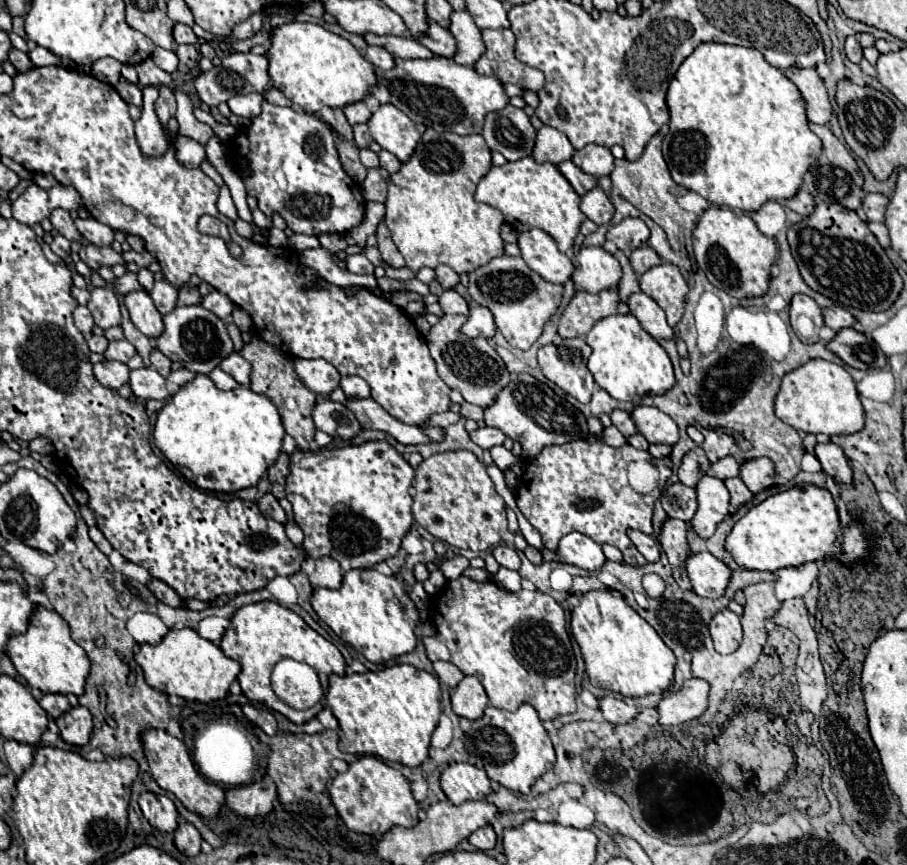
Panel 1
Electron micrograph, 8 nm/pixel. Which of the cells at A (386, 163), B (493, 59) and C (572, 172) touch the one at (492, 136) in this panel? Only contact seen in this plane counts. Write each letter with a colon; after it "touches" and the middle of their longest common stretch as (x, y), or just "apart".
A: apart
B: apart
C: apart

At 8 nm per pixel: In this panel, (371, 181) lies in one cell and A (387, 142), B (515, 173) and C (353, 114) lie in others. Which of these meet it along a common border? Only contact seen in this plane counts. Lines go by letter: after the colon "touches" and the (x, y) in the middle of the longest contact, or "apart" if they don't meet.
A: apart
B: apart
C: apart

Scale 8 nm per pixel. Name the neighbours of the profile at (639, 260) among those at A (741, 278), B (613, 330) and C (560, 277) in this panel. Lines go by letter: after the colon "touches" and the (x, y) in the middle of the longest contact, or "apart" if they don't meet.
A: apart
B: apart
C: apart

